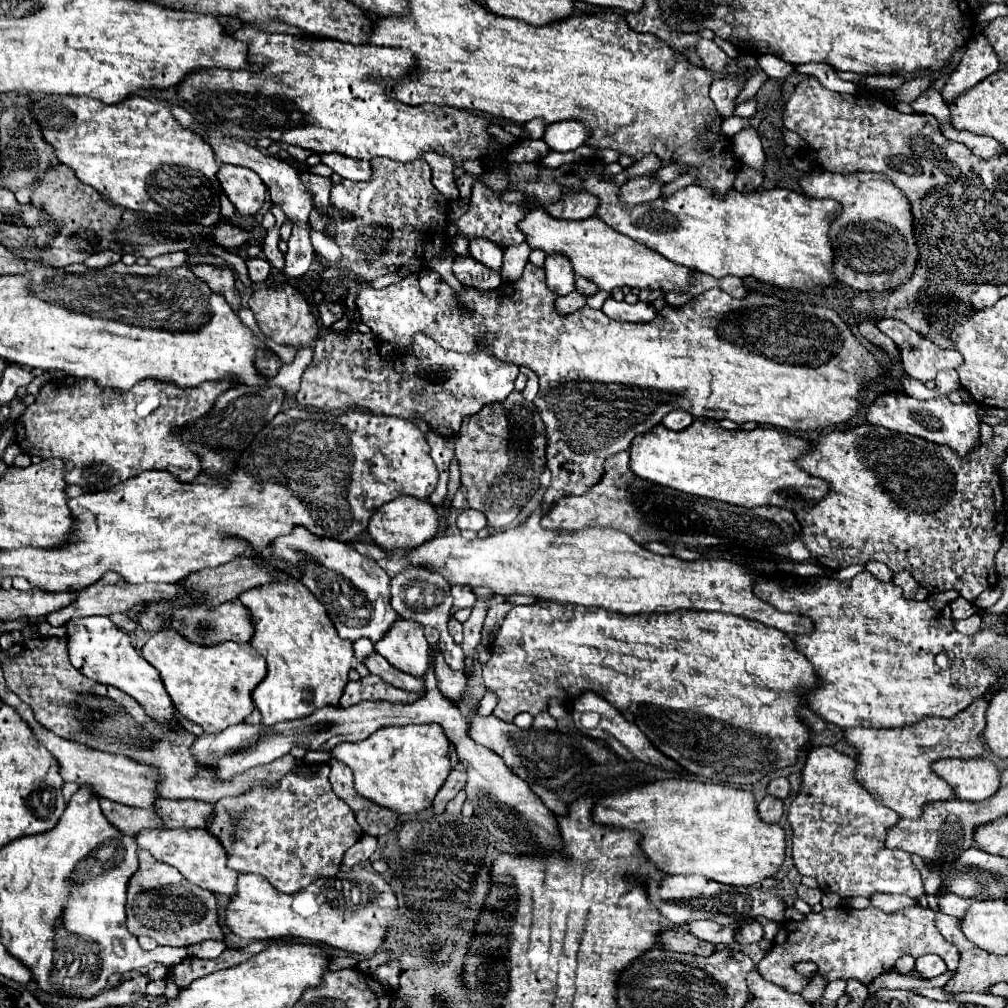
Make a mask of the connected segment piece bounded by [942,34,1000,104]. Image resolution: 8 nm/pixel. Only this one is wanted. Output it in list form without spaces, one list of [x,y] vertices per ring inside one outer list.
[[[978,34],[976,40],[968,44],[966,56],[964,60],[960,60],[958,70],[954,70],[954,74],[950,74],[950,78],[946,80],[946,86],[942,90],[942,96],[946,96],[946,104],[954,102],[960,94],[982,82],[986,76],[994,74],[998,66],[1000,62],[990,42],[984,34]]]

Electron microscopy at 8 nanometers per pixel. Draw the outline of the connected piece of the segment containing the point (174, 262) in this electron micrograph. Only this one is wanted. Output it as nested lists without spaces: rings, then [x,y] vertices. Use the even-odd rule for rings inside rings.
[[[174,252],[174,254],[164,254],[158,258],[150,258],[148,264],[158,268],[158,270],[168,270],[168,268],[178,268],[184,266],[188,262],[188,254],[186,252]]]

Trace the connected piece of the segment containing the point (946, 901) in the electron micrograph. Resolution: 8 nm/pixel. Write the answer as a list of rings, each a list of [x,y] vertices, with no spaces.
[[[946,894],[946,896],[940,898],[938,908],[942,908],[942,914],[952,914],[956,918],[962,918],[962,914],[968,910],[968,902],[978,902],[978,900],[994,898],[990,894],[984,894],[984,896],[986,898],[978,898],[978,896],[974,896],[974,898],[960,898],[960,896],[954,896],[954,894]]]

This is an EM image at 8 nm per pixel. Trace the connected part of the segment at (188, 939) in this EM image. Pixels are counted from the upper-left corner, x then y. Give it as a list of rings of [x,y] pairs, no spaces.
[[[140,850],[140,872],[128,884],[128,902],[126,902],[126,926],[134,936],[150,936],[162,946],[192,946],[204,940],[224,940],[222,928],[218,924],[218,902],[210,890],[190,888],[186,898],[168,898],[162,888],[166,886],[186,886],[182,874],[158,862],[148,850]]]

